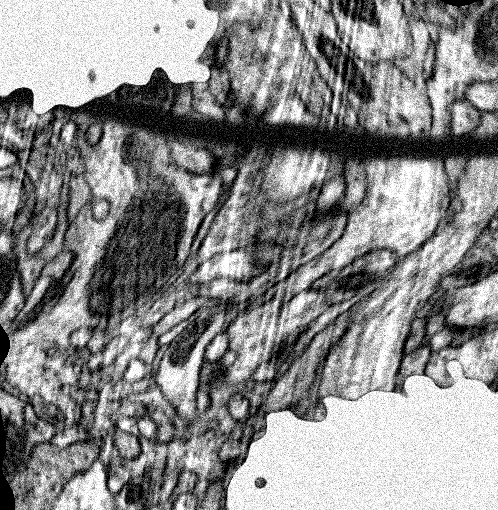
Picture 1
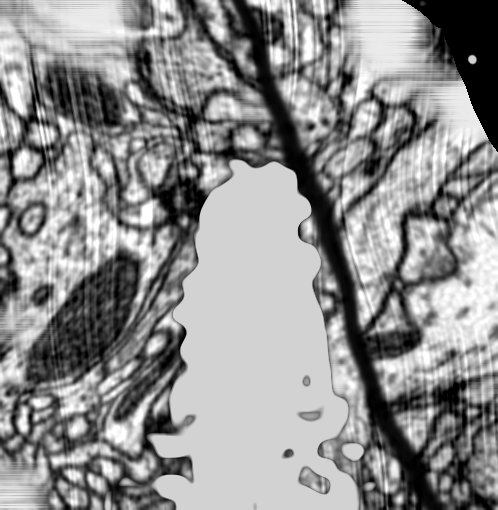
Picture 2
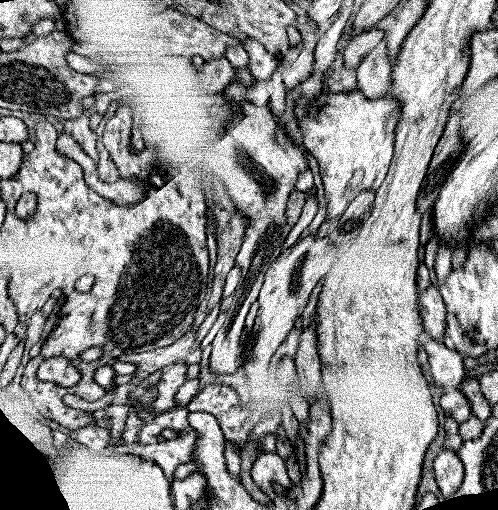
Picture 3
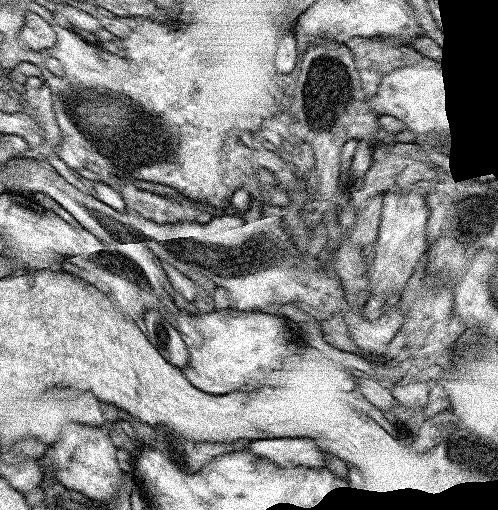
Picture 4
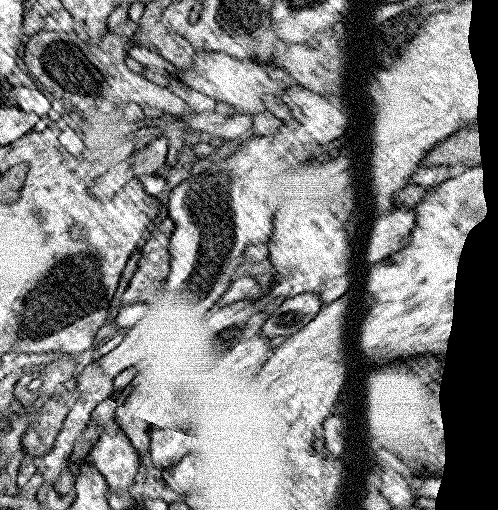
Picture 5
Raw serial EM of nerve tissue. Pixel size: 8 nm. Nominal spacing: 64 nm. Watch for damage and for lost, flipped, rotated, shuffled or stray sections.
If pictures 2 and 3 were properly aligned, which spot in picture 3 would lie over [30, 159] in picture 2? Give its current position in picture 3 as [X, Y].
[7, 154]

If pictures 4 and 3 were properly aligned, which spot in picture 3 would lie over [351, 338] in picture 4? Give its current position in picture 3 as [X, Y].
[270, 81]

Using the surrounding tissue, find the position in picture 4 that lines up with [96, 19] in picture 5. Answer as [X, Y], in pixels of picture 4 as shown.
[383, 105]

